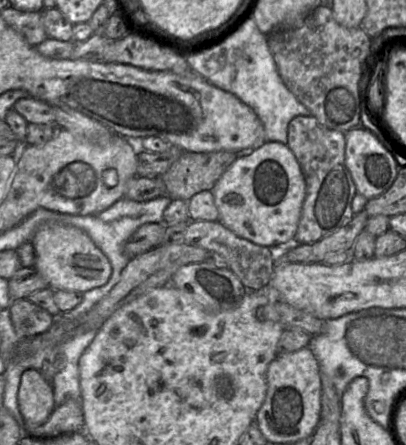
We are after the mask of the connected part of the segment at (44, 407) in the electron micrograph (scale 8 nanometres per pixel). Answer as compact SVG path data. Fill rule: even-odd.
M30 368L22 373L18 404L28 426L44 423L56 408L53 386L39 370Z

